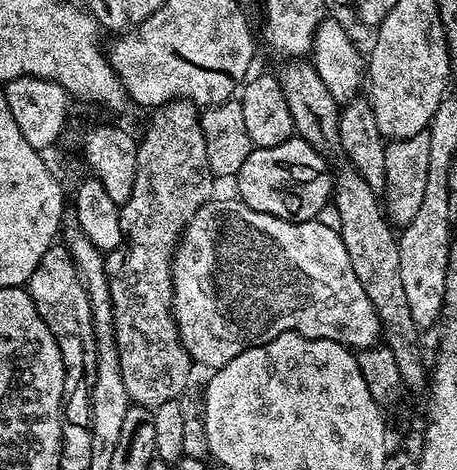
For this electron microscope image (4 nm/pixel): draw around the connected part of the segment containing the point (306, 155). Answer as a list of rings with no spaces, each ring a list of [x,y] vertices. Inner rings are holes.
[[[297,137],[285,139],[280,145],[254,147],[248,161],[244,161],[244,165],[236,176],[237,198],[260,213],[268,213],[272,217],[280,217],[284,221],[308,223],[317,220],[321,216],[318,214],[325,207],[327,210],[334,193],[334,175],[326,163],[329,163],[327,156],[323,155],[321,151],[317,151],[312,145],[308,145],[308,141]]]

